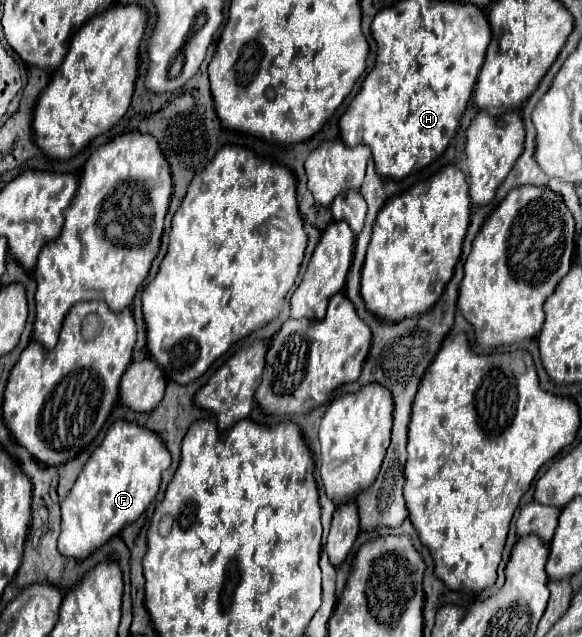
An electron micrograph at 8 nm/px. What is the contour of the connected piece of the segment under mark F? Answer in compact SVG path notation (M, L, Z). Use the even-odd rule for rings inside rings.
M114 422L62 502L62 532L58 538L60 554L74 560L88 558L112 536L120 534L126 524L136 522L156 498L162 472L170 462L170 452L158 434L136 422Z

